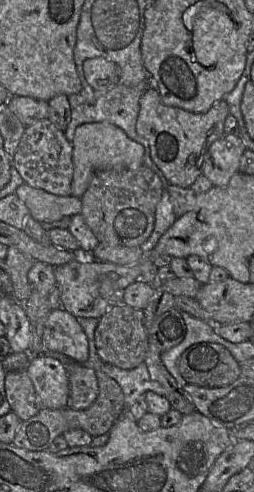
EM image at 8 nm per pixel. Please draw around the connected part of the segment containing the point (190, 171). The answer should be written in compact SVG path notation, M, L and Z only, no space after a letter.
M150 87L140 97L139 105L136 129L148 141L153 162L169 184L191 188L194 181L203 174L203 157L210 145L225 134L225 120L230 114L227 102L222 99L215 102L207 112L194 113L164 104L159 92Z

